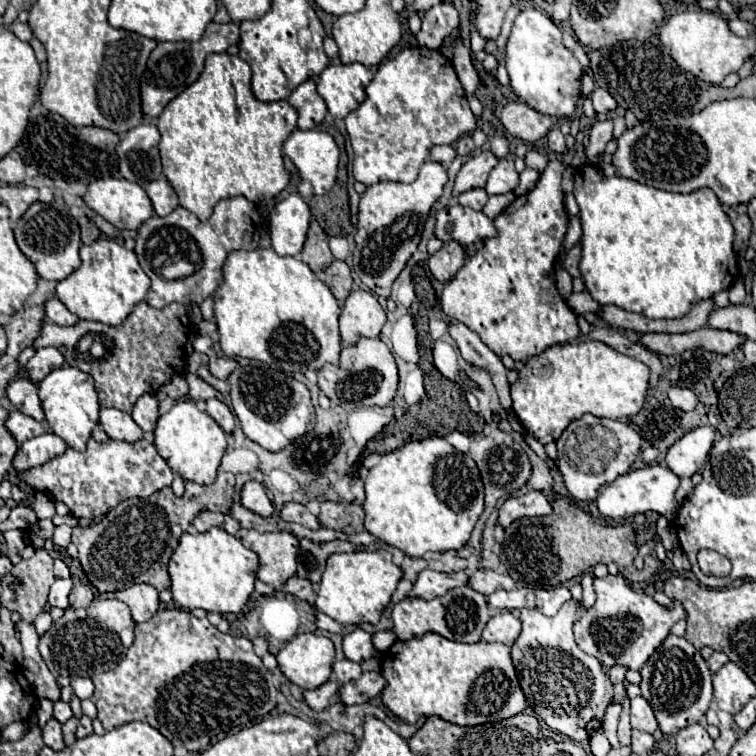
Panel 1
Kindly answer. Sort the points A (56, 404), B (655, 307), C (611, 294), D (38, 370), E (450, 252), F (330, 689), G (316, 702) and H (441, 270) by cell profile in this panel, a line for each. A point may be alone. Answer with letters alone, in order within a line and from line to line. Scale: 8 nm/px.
A
B C
D
E H
F G

